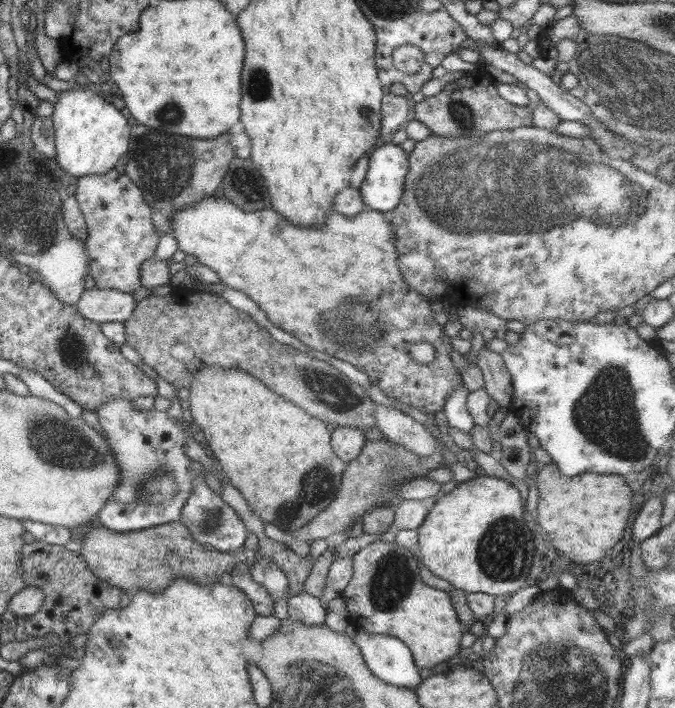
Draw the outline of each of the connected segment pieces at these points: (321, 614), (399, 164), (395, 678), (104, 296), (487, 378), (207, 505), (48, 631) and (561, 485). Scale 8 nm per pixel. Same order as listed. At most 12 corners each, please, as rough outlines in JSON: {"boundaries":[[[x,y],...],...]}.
{"boundaries":[[[305,592],[287,600],[287,618],[309,626],[325,623],[318,598]],[[392,142],[368,158],[357,190],[384,213],[401,198],[408,159]],[[349,627],[379,680],[412,690],[419,668],[401,640]],[[92,287],[75,306],[91,322],[124,323],[131,293]],[[500,354],[475,355],[483,390],[510,410],[513,388]],[[193,479],[179,522],[199,544],[241,551],[248,533],[233,508]],[[23,544],[25,587],[41,608],[25,618],[29,637],[63,644],[107,610],[130,602],[95,577],[78,553]],[[537,470],[537,524],[597,562],[636,494],[621,475]]]}

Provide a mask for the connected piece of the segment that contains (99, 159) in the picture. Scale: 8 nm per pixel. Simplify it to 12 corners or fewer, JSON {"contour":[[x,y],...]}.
{"contour":[[86,83],[59,92],[54,159],[77,178],[109,173],[127,118]]}

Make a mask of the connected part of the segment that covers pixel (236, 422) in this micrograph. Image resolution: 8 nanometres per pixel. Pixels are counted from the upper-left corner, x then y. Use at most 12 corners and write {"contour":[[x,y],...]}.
{"contour":[[201,366],[190,416],[229,482],[287,533],[346,467],[326,421]]}

